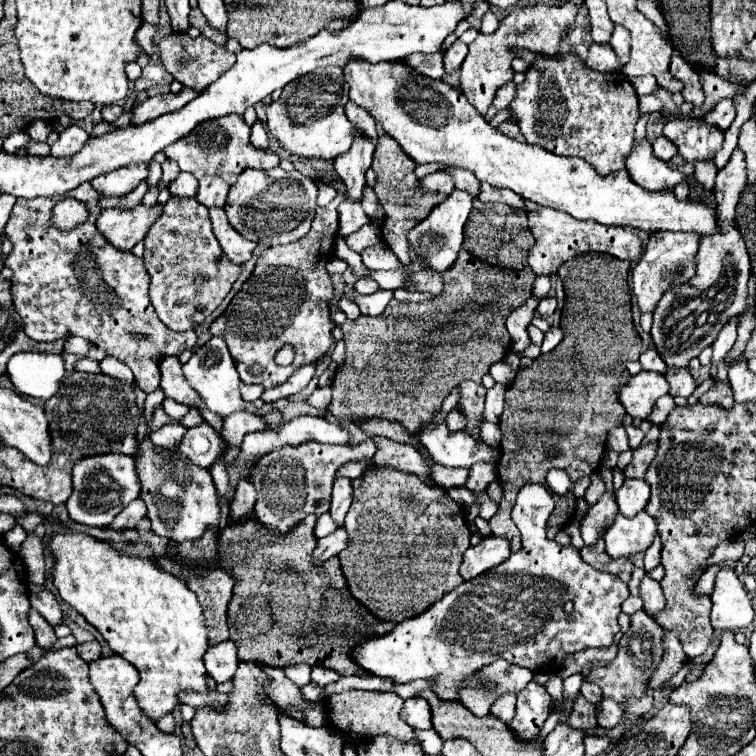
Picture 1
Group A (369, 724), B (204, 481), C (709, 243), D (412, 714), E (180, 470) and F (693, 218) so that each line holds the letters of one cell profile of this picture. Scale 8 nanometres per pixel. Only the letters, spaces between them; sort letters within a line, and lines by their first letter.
A
B E
C
D
F

